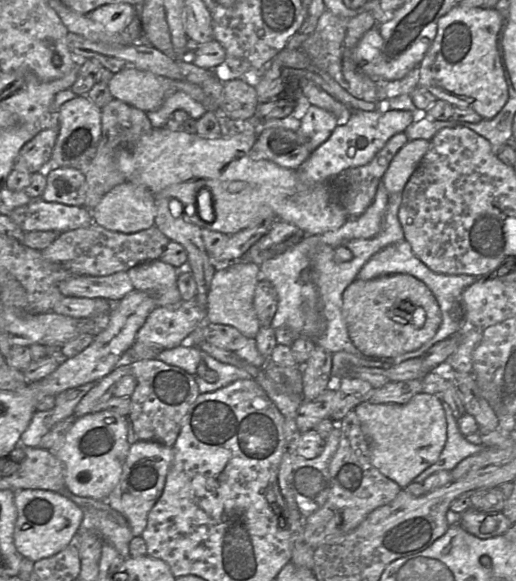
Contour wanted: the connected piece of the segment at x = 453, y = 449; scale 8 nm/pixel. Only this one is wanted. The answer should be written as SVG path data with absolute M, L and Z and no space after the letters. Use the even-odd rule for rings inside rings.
M440 399L446 420L446 442L438 460L416 476L412 483L423 483L431 474L441 470L453 470L466 457L478 453L483 445L474 445L463 437L458 429L457 420L449 406Z

